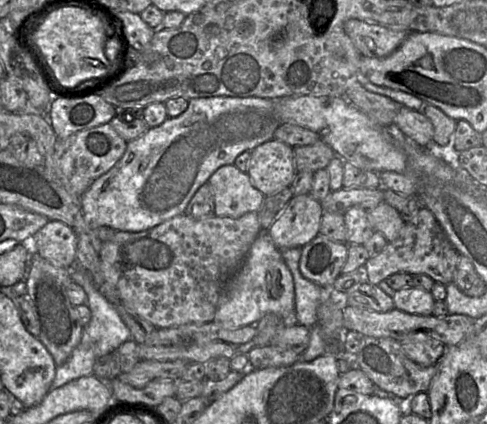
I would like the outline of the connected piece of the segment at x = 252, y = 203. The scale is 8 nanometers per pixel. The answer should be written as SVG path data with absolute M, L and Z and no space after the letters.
M233 164L221 166L207 182L214 196L214 214L217 217L239 218L249 212L258 212L264 195L257 190L246 172L241 172Z

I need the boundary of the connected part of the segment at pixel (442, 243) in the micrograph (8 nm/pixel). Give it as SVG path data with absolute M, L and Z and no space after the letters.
M422 207L411 222L405 222L398 237L388 242L379 254L370 257L364 267L367 274L367 282L374 285L385 281L393 274L407 273L410 275L427 275L434 282L439 282L446 286L453 283L458 261L458 252L448 240L434 215L428 208Z

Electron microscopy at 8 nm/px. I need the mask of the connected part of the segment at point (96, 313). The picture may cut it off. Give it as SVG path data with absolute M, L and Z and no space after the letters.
M78 265L70 269L73 282L83 288L87 294L87 306L91 311L90 322L83 327L83 334L79 345L73 350L68 360L57 366L55 378L50 390L55 390L71 381L93 374L96 361L108 354L113 353L120 345L132 340L130 330L121 320L114 306L100 293L93 283L91 276Z

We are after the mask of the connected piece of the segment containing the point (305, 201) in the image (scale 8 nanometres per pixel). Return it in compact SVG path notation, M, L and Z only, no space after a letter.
M310 194L294 196L264 232L278 249L302 248L319 234L323 214L320 202Z

